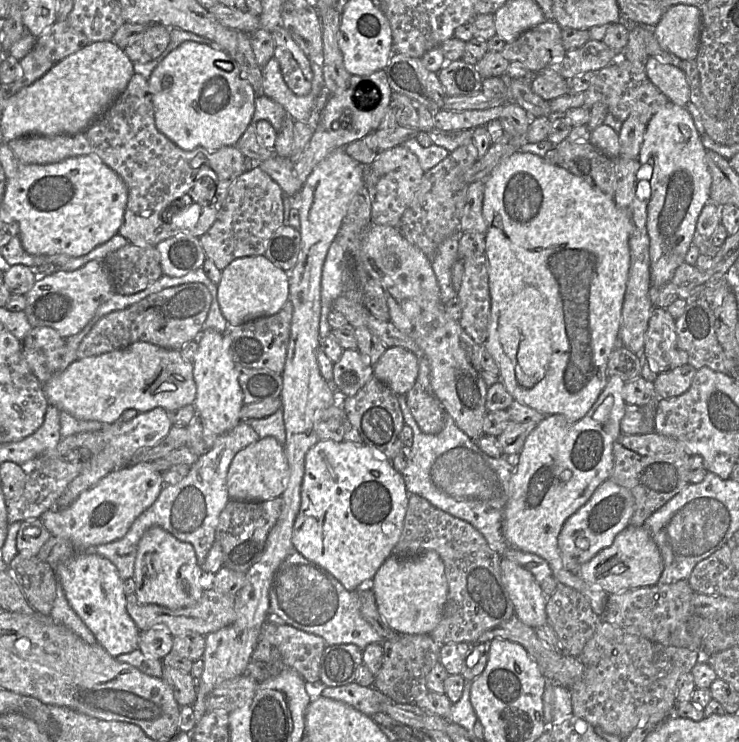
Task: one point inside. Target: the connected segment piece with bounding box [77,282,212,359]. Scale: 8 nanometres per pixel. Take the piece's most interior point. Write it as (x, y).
(174, 316)

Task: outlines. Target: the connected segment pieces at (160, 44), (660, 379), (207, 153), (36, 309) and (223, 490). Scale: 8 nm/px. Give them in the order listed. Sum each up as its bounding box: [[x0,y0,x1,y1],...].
[[124,24,170,63],[653,363,697,398],[7,73,247,247],[23,260,114,339],[85,421,260,581]]

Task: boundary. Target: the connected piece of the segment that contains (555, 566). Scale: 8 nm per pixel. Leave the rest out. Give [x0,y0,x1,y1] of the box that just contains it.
[502,376,626,616]

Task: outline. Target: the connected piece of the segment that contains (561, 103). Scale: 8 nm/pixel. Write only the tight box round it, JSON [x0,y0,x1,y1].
[549,56,669,126]

